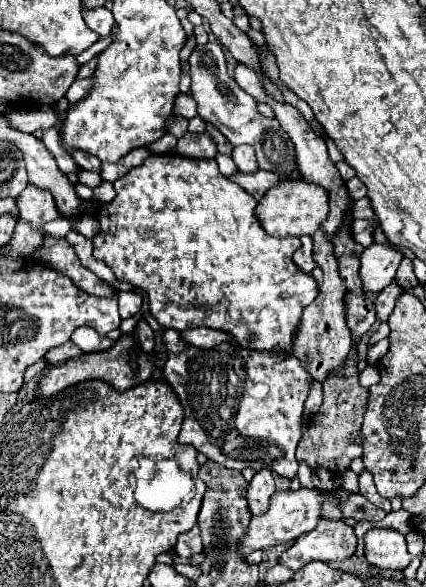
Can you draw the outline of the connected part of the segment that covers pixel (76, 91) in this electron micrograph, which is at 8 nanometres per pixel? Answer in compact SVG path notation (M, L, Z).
M84 78L84 80L76 80L70 90L66 92L70 104L76 104L76 100L82 100L88 94L88 88L92 86L92 78Z

